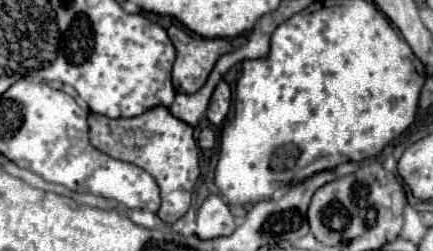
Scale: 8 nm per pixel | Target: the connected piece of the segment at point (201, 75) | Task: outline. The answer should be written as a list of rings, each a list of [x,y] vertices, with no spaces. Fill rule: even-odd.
[[[171,26],[167,32],[177,50],[177,60],[173,66],[175,92],[183,90],[193,94],[205,84],[215,62],[223,54],[231,52],[231,44],[225,38],[191,36],[179,26]]]

